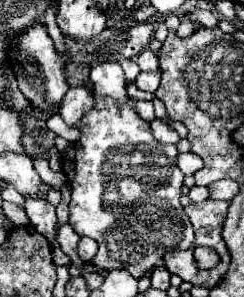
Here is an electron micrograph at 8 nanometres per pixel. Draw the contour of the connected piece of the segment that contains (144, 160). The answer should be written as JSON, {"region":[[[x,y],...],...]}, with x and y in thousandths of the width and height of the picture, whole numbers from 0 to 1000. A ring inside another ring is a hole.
{"region":[[[414,205],[373,212],[373,273],[389,279],[389,313],[430,320],[439,333],[398,333],[389,367],[340,394],[324,428],[340,468],[291,481],[258,542],[258,576],[291,623],[291,684],[283,684],[283,758],[324,791],[381,798],[406,818],[406,845],[381,886],[414,906],[520,906],[553,939],[586,919],[627,912],[668,852],[775,838],[799,811],[791,764],[734,684],[750,582],[734,576],[717,529],[717,488],[668,488],[627,468],[611,414],[586,407],[561,374],[537,360],[537,340],[512,313],[512,253],[488,212]]]}

